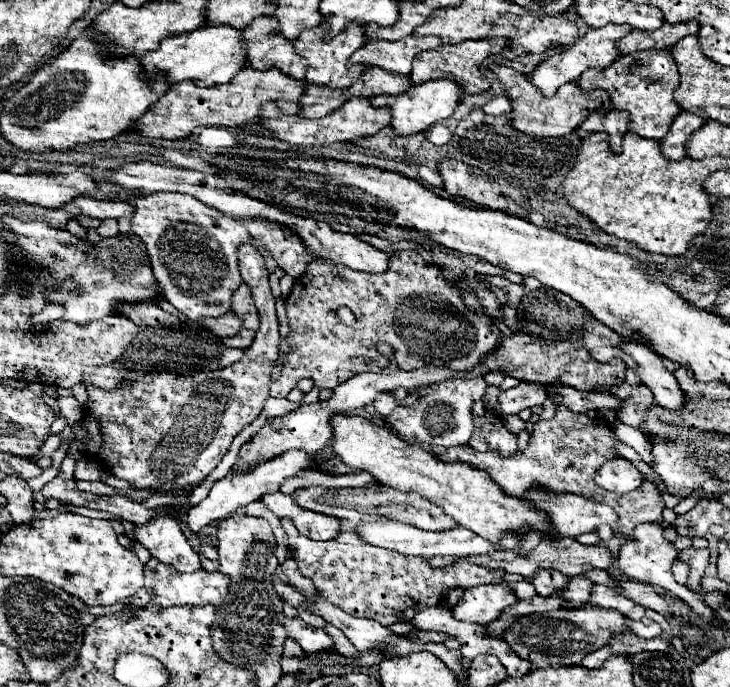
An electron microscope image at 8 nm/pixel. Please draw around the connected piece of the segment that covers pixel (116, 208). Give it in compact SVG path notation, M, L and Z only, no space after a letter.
M86 196L74 198L72 204L76 204L82 210L82 214L100 218L100 220L106 220L106 218L118 220L118 218L130 216L134 210L134 206L124 200L94 200L94 198L86 198Z

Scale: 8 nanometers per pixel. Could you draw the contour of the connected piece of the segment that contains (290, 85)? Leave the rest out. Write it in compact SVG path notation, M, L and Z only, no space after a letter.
M242 68L228 84L208 88L200 88L192 80L184 80L172 84L170 90L134 124L134 130L152 138L178 140L192 134L200 126L242 126L258 118L262 104L268 100L276 100L284 114L298 114L304 90L306 80L290 80L290 76L282 76L278 68L270 68L270 72L254 72L254 68Z

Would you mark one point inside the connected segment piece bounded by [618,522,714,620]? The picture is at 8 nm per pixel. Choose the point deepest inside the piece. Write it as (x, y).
(647, 557)

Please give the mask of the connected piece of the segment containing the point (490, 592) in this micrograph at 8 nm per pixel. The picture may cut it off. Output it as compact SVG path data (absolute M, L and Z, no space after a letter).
M508 582L484 584L484 586L466 588L464 596L458 600L452 614L456 620L462 622L490 624L490 620L496 620L510 604L516 602L518 598Z

